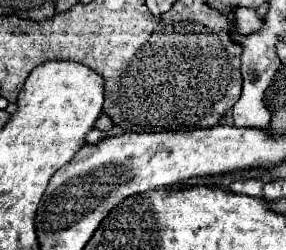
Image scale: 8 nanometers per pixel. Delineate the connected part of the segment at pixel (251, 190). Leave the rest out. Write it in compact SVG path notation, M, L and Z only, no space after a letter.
M250 178L250 180L234 180L230 184L230 190L236 194L246 194L246 196L256 196L262 198L262 180L260 178Z

